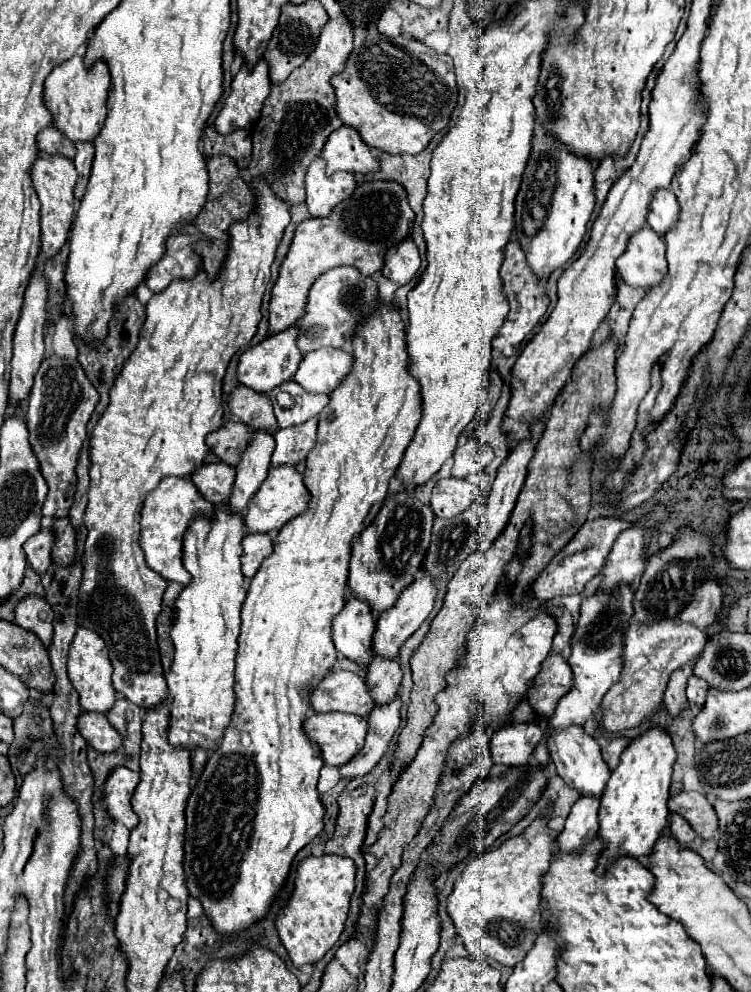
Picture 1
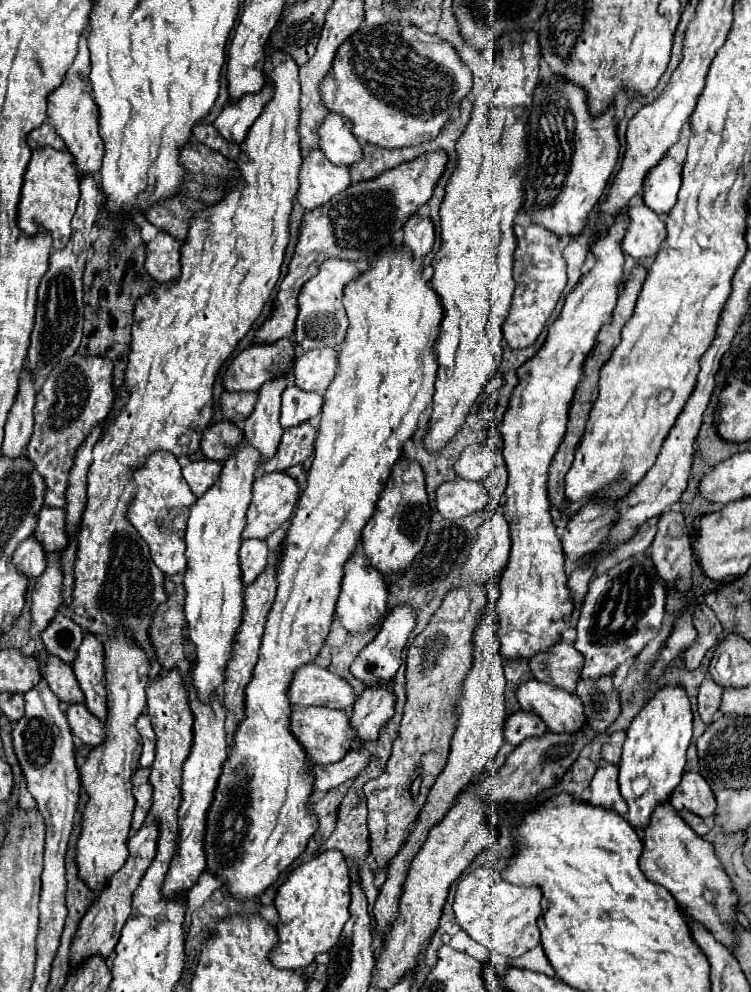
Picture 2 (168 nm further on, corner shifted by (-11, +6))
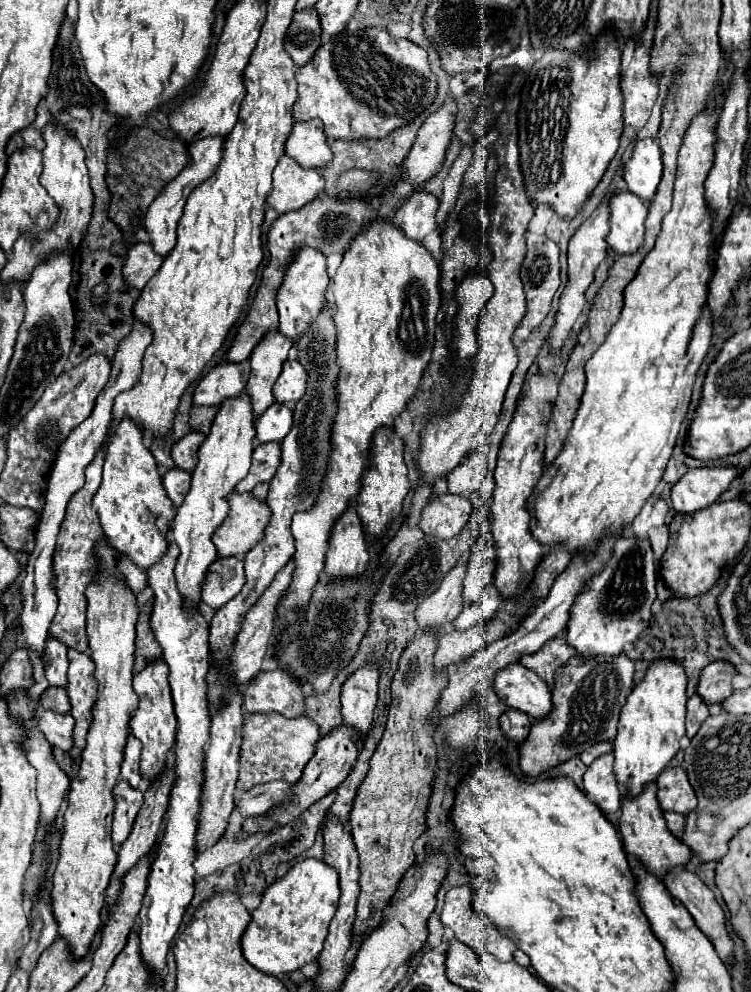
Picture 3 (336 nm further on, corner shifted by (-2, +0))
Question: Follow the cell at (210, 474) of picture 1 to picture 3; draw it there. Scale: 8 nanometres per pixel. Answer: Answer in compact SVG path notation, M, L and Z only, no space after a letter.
M171 469L163 475L163 485L167 489L169 499L179 507L179 503L183 503L183 497L191 489L191 473L181 469Z

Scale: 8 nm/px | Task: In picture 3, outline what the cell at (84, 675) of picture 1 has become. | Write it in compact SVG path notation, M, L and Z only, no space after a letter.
M69 649L69 683L67 693L71 699L71 715L75 717L75 747L85 747L85 735L91 725L91 707L95 703L95 679L93 663L87 653Z

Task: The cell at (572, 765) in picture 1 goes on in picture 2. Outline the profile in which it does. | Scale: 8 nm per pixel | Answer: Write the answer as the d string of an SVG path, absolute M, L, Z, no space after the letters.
M528 679L516 689L516 699L524 711L534 711L552 733L576 733L586 717L582 701L564 689Z

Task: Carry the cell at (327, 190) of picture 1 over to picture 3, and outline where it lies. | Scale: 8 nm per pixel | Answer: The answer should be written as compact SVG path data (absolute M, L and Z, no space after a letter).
M285 155L273 171L273 191L269 205L277 213L289 213L305 207L325 191L325 177L319 169L305 169Z

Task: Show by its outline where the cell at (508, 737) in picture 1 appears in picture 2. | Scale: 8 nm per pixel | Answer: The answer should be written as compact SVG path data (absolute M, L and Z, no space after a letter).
M520 709L520 711L506 717L504 739L514 747L520 745L528 737L540 737L544 733L546 733L544 721L540 721L540 717L532 711L522 711Z

